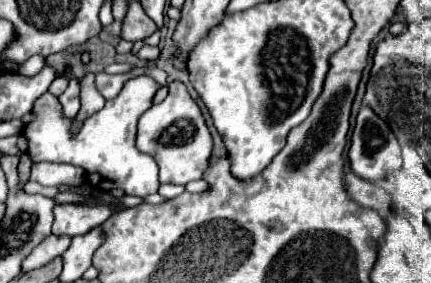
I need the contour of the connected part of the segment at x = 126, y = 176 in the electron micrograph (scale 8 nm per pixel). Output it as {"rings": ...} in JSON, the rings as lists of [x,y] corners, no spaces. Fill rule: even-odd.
{"rings":[[[150,76],[130,78],[114,100],[108,100],[102,110],[84,120],[76,136],[70,136],[70,128],[52,128],[52,94],[42,94],[42,98],[34,104],[36,120],[24,128],[32,158],[84,168],[88,184],[94,190],[110,190],[114,186],[140,198],[156,194],[160,188],[159,169],[150,154],[136,148],[136,124],[138,118],[152,106],[152,98],[158,88],[158,82]]]}

